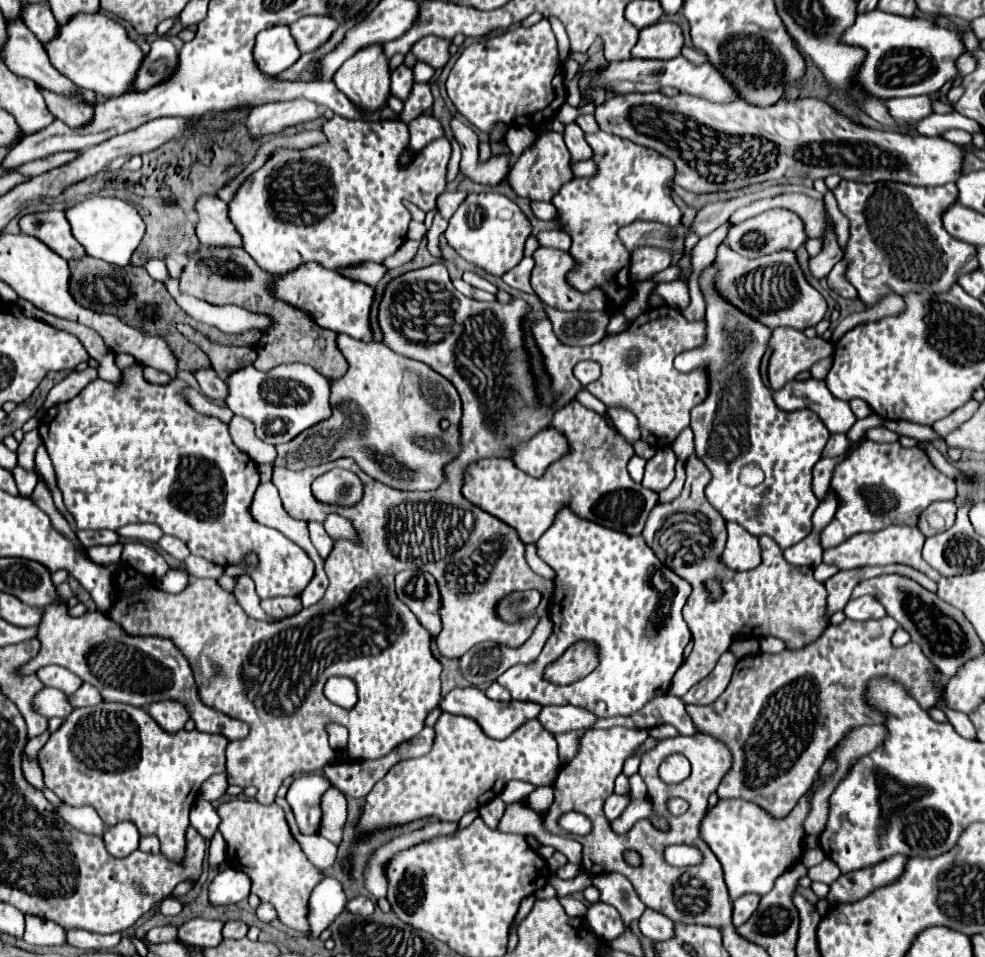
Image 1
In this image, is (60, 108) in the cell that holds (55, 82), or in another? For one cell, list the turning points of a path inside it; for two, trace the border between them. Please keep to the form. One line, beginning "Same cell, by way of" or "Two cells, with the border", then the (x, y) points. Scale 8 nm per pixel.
Two cells, with the border (40, 89), (45, 89), (46, 91), (52, 92), (54, 95), (66, 96), (66, 99), (78, 98), (79, 102), (88, 104), (90, 107), (94, 107)

